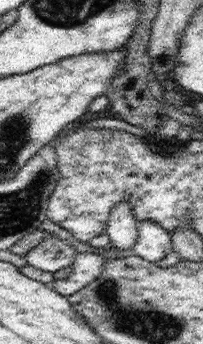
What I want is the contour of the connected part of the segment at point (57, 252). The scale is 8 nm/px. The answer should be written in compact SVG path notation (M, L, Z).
M52 235L52 238L44 238L38 242L38 245L24 256L31 266L54 273L66 266L72 266L77 254L71 247L70 240L65 241Z

